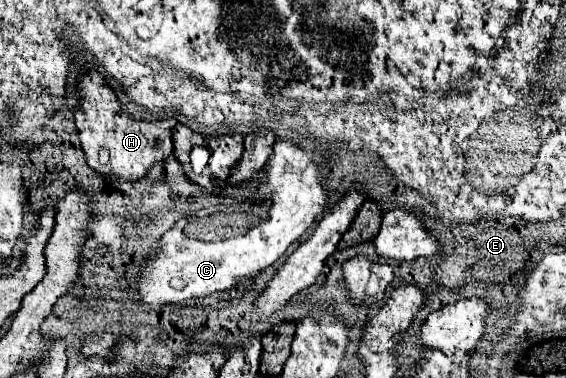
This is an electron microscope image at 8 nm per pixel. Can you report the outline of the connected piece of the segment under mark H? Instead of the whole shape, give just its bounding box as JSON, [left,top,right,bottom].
[75,70,177,182]

